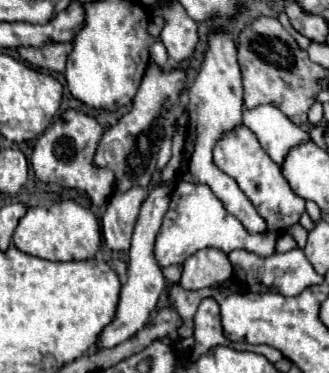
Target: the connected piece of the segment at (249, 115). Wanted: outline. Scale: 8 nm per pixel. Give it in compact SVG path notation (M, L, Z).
M264 104L260 108L252 108L252 110L244 110L244 126L248 126L260 146L268 152L268 156L282 166L286 154L308 142L310 136L308 132L304 132L300 126L292 124L276 106L272 104Z

